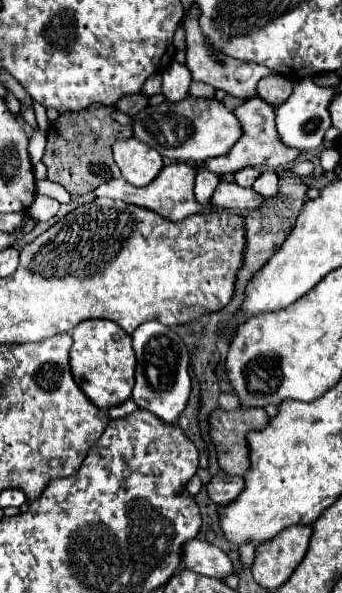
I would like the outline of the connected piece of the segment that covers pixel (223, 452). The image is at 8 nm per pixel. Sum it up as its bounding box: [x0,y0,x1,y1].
[211,407,269,475]

